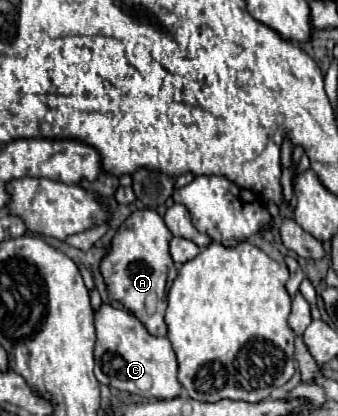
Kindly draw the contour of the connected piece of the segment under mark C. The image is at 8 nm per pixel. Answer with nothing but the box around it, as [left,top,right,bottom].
[96,305,182,399]

